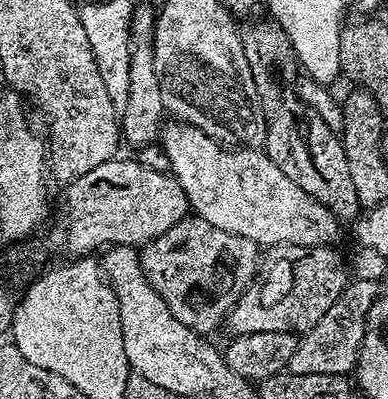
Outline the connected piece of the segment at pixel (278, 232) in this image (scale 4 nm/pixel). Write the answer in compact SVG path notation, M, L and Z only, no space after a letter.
M169 123L160 131L159 143L163 151L167 151L167 159L172 176L183 187L189 200L190 210L196 216L207 219L215 227L223 231L231 231L231 235L243 235L243 239L251 239L259 247L275 245L323 245L328 246L337 237L338 218L323 203L319 203L299 183L291 183L279 167L269 158L269 154L257 147L229 148L221 142L211 139L194 125Z

